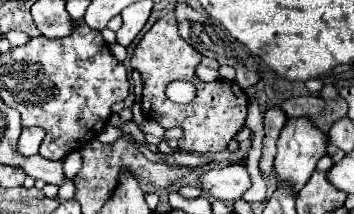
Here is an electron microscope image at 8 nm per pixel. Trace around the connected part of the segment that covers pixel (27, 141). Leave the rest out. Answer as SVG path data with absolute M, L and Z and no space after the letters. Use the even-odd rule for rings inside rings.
M22 128L20 140L18 140L18 152L22 156L38 154L42 138L44 138L44 130L42 128Z

